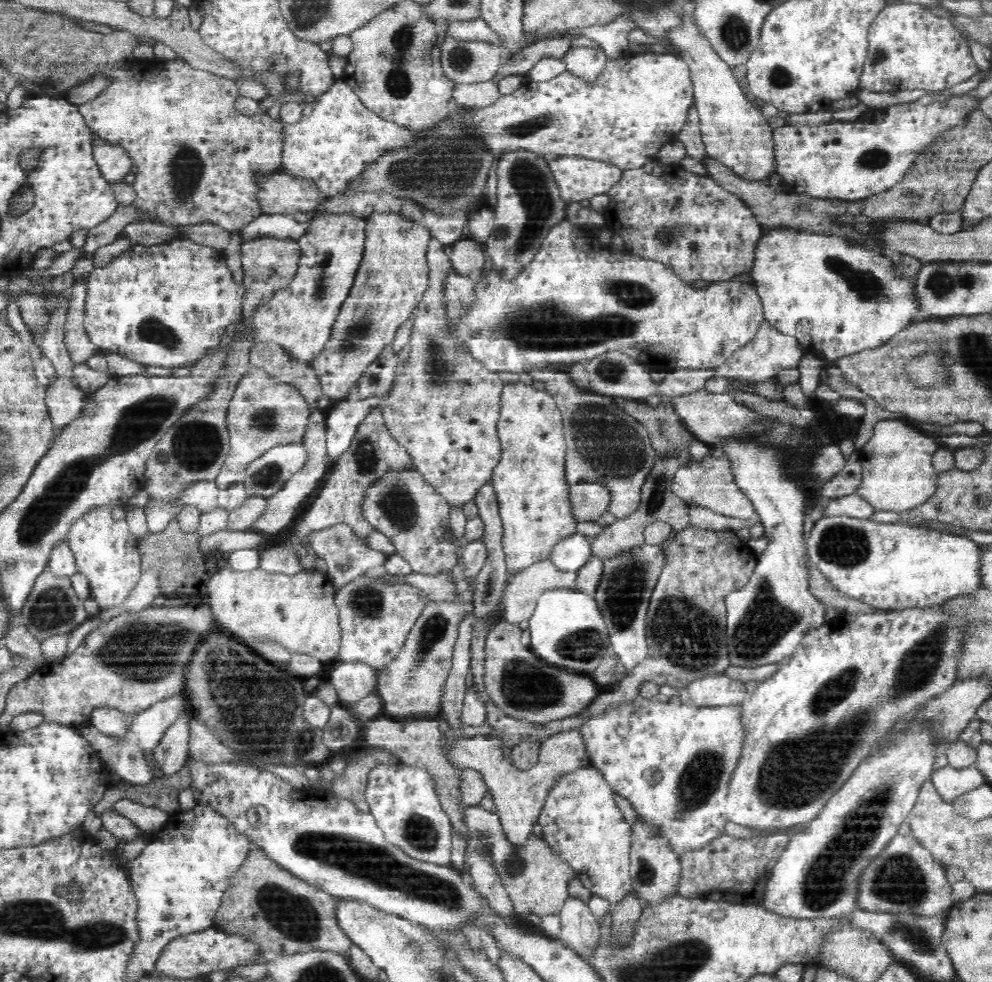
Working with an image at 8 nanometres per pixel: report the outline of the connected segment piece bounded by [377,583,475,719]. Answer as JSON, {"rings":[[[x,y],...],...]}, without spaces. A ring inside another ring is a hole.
{"rings":[[[470,583],[459,588],[454,596],[430,601],[422,610],[418,621],[414,623],[398,656],[386,668],[377,671],[377,694],[384,703],[386,717],[396,719],[402,716],[418,716],[418,714],[438,714],[442,686],[451,669],[453,650],[459,639],[460,625],[468,616],[474,616],[474,595],[475,585]]]}

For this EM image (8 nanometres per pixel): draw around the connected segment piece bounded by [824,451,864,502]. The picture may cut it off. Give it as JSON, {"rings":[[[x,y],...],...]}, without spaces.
{"rings":[[[853,452],[848,457],[846,468],[828,481],[827,487],[824,488],[826,500],[830,502],[858,494],[864,480],[864,470],[859,456],[860,452]]]}

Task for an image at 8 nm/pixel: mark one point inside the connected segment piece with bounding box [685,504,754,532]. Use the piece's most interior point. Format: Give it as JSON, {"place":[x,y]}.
{"place":[699,517]}

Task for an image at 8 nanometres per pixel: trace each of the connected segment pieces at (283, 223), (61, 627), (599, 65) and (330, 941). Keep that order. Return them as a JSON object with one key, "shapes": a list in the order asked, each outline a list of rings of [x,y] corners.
{"shapes":[[[[262,214],[239,232],[241,232],[243,242],[260,237],[276,237],[292,239],[298,243],[302,237],[311,233],[312,225],[313,219],[298,222],[293,215]]],[[[47,568],[36,579],[36,584],[27,601],[24,610],[22,610],[22,618],[20,618],[19,624],[24,625],[26,631],[34,636],[40,644],[47,641],[51,636],[69,635],[81,624],[94,618],[92,614],[86,611],[82,601],[78,599],[70,579],[52,577]]],[[[571,47],[569,52],[561,59],[567,72],[580,79],[580,82],[595,86],[607,71],[608,58],[601,47]]],[[[251,843],[247,859],[231,878],[231,886],[215,912],[212,928],[252,943],[253,952],[259,954],[294,956],[320,951],[344,955],[354,944],[340,928],[339,904],[336,897],[285,871]]]]}

